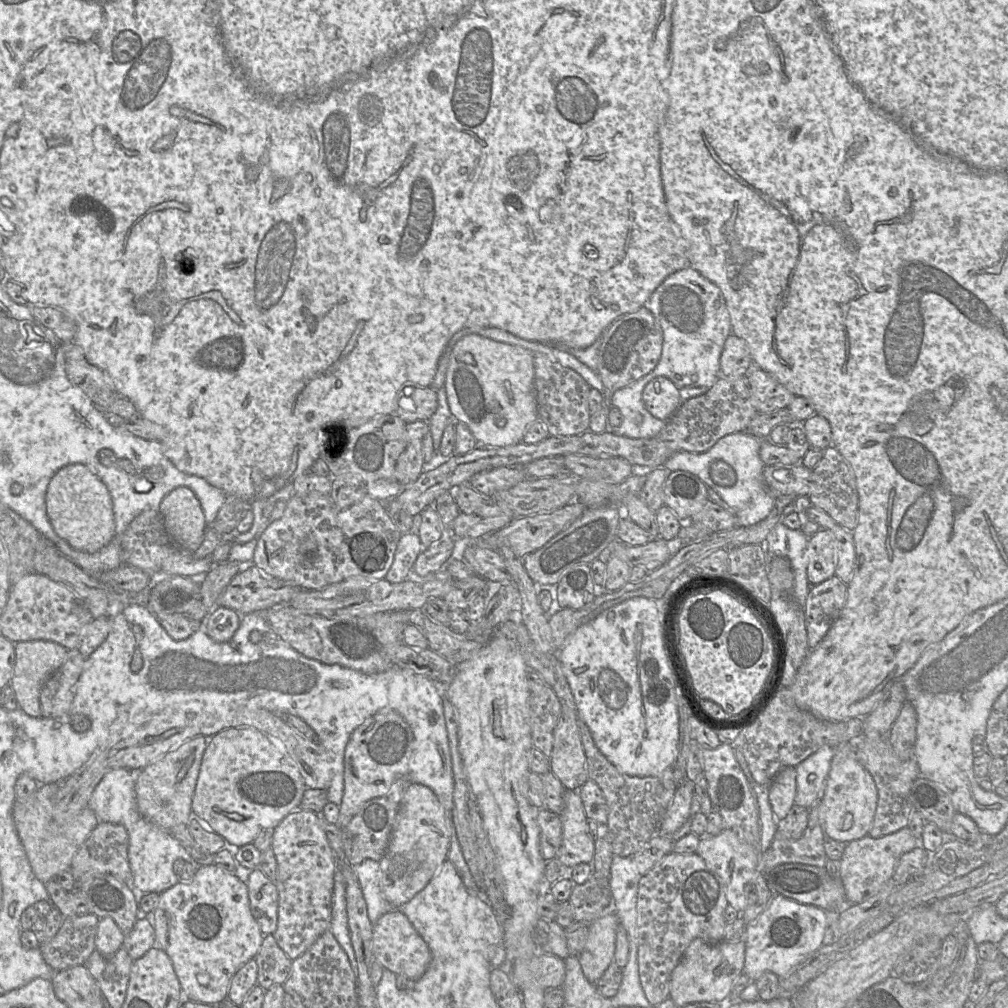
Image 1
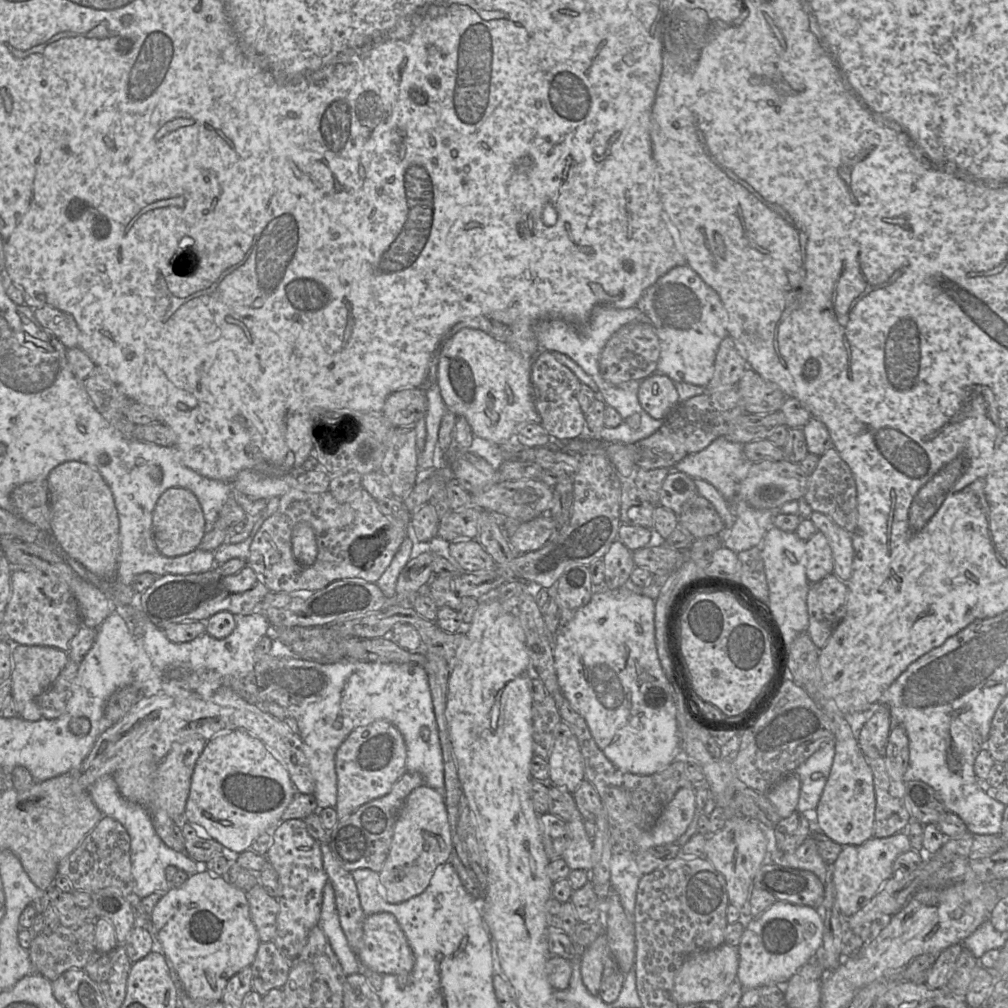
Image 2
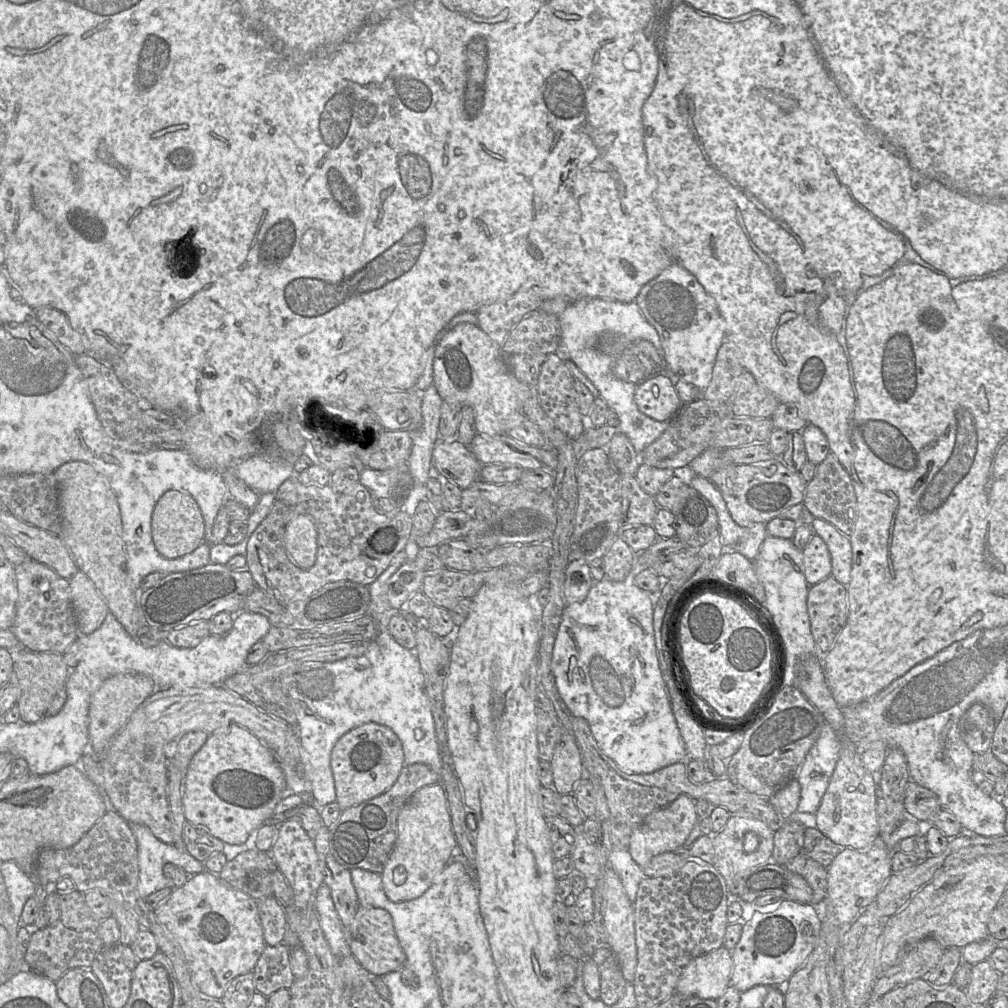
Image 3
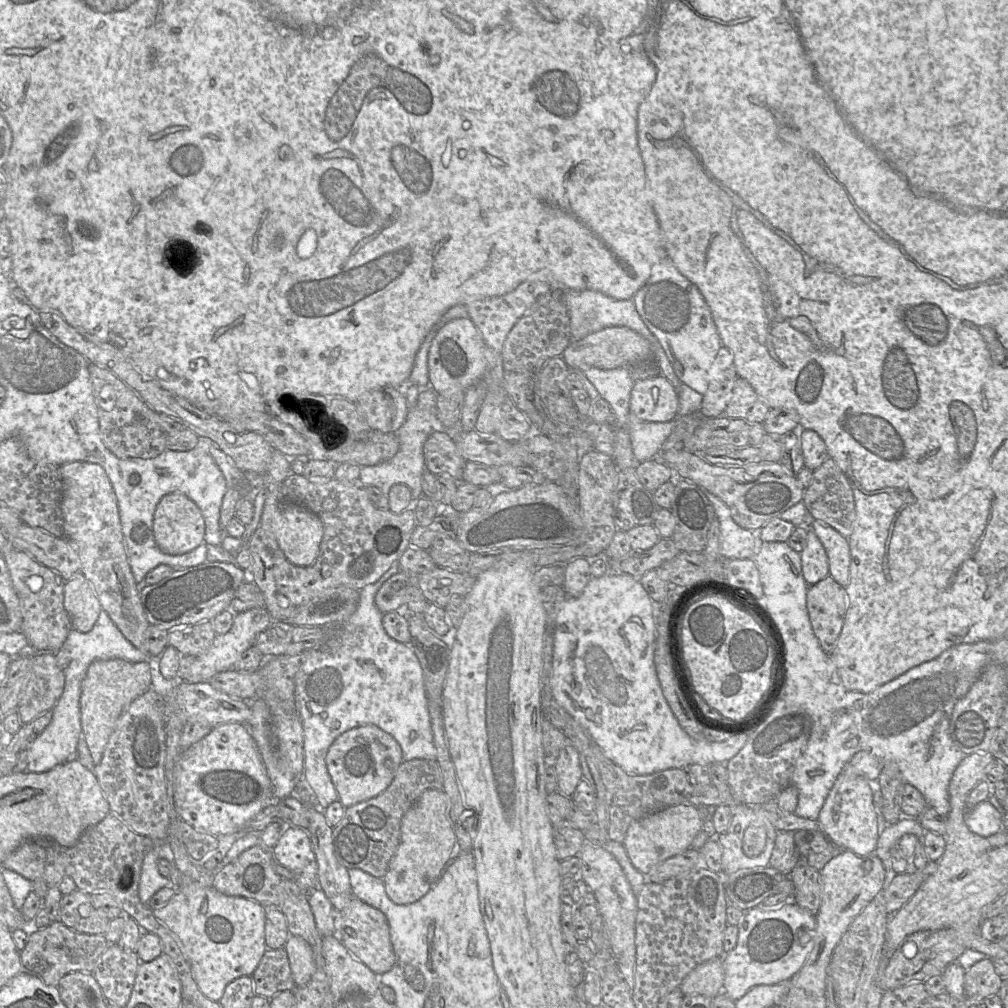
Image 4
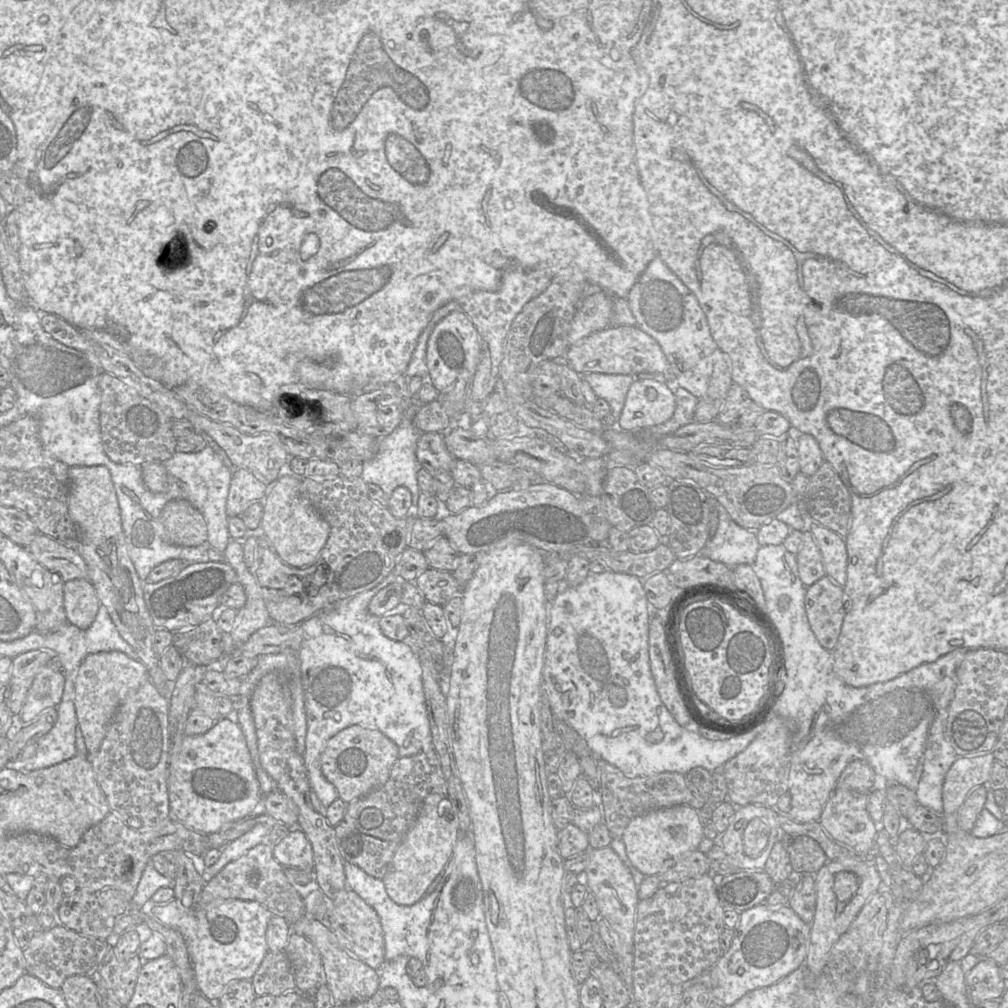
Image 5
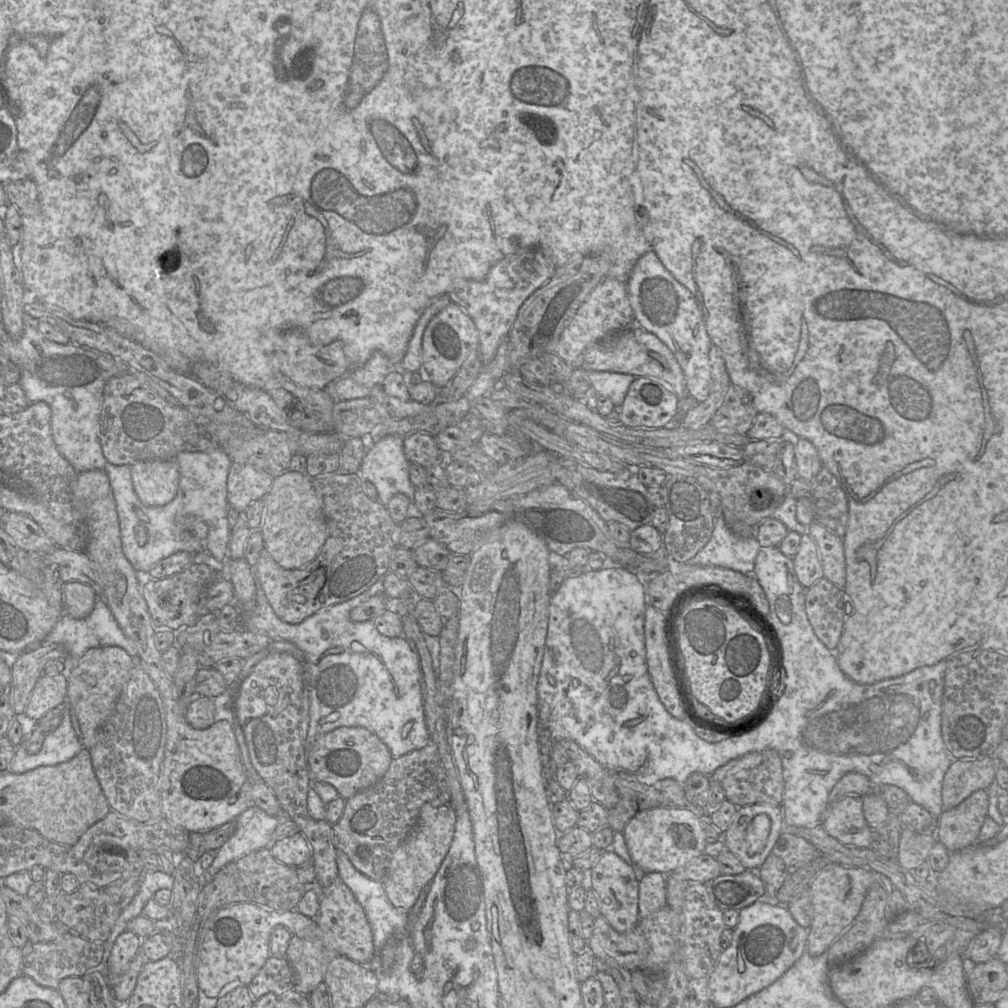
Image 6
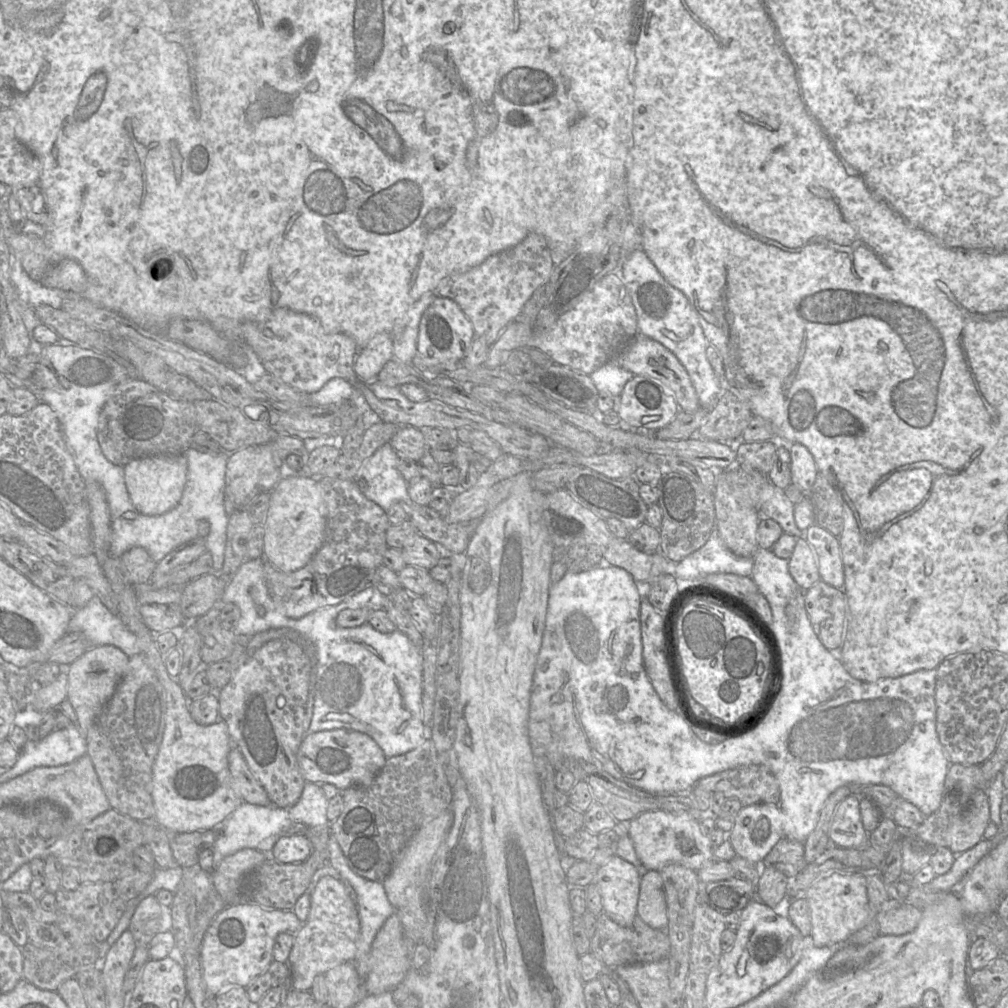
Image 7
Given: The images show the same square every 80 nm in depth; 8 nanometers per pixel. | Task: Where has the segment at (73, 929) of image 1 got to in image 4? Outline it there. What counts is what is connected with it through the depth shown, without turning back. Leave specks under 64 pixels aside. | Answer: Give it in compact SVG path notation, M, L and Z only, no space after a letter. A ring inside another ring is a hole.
M61 921L52 922L45 928L32 928L30 925L29 941L20 953L23 971L35 974L47 985L58 986L60 980L70 972L93 972L108 945L104 935L79 933Z

